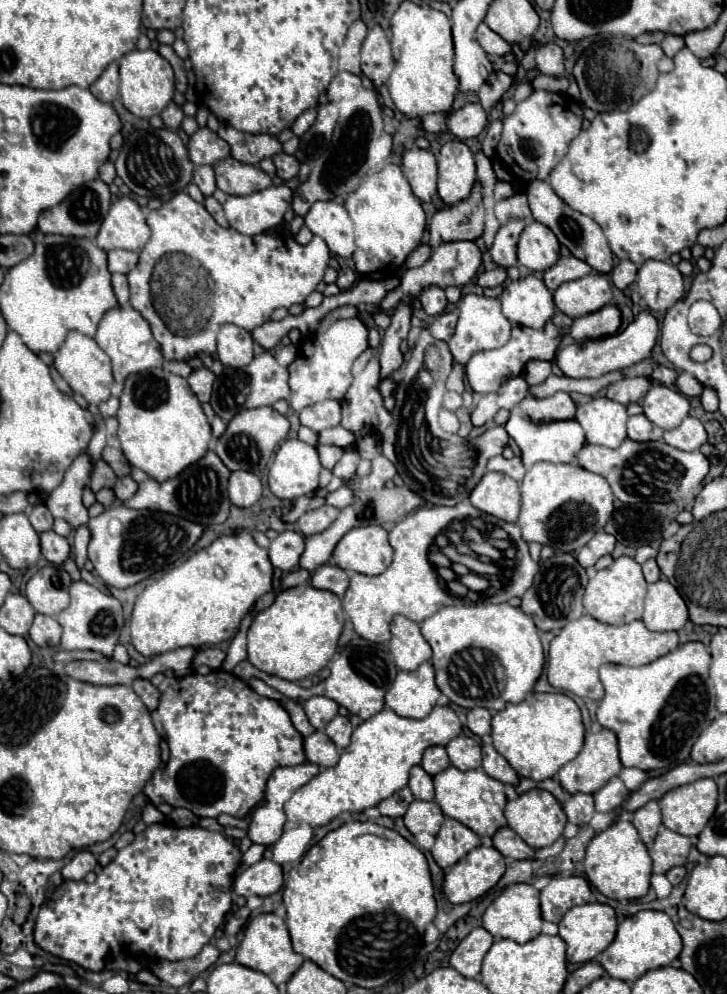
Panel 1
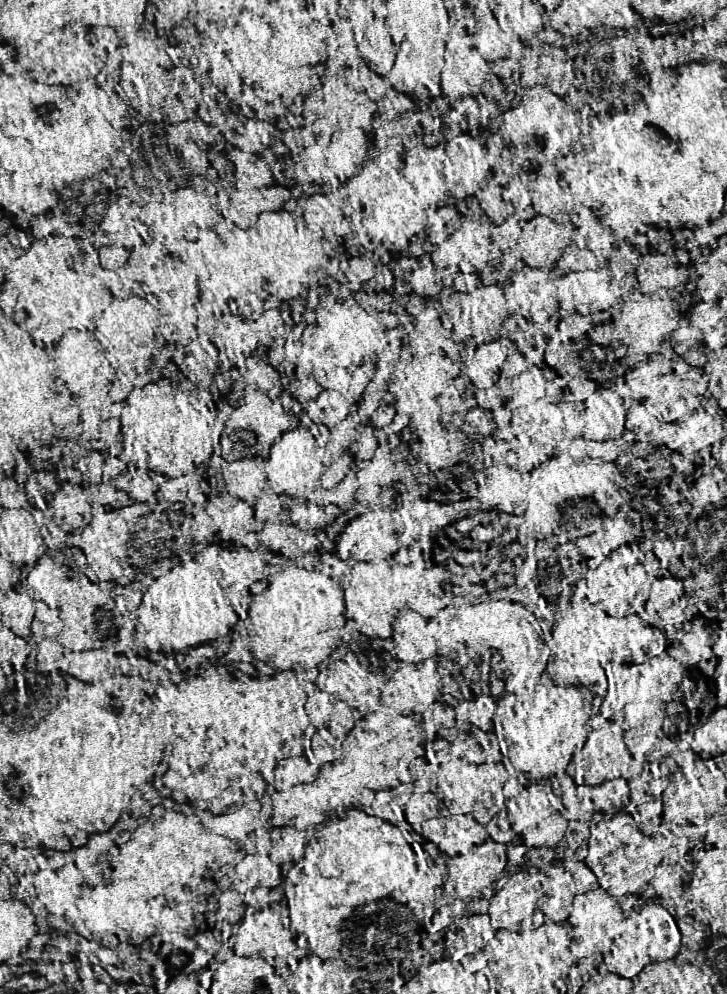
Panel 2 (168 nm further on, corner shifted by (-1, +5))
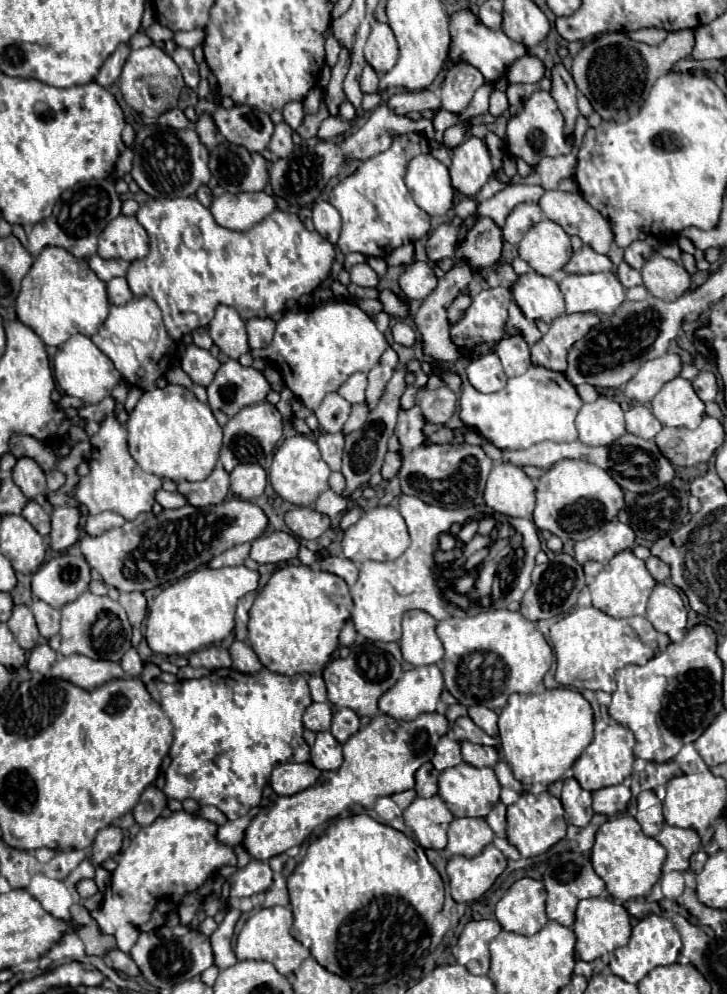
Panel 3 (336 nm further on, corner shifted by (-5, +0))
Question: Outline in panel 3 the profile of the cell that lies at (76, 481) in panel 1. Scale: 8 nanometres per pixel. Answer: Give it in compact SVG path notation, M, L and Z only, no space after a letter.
M55 507L51 515L51 547L57 551L67 551L77 543L81 527L79 527L79 509L77 507Z

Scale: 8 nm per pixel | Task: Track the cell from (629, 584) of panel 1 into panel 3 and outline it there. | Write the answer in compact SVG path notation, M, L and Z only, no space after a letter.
M621 551L601 569L601 573L589 585L589 591L593 597L593 607L601 609L603 613L615 619L623 619L623 617L633 617L633 615L645 615L645 605L655 585L657 583L647 571L645 561L637 559L633 551Z

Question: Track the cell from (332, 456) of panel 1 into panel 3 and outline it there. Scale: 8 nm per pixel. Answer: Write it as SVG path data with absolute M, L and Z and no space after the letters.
M365 403L353 405L353 411L351 411L351 415L349 415L349 421L347 421L345 427L343 427L343 435L349 435L349 433L353 433L355 429L359 429L359 427L365 423L367 415L369 415L369 411L367 411L367 405L365 405Z

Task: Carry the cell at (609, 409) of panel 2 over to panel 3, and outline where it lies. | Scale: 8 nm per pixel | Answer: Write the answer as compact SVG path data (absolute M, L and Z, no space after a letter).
M599 397L593 403L585 403L581 407L581 411L577 413L577 441L585 443L585 445L611 445L613 441L617 441L617 437L625 435L625 419L623 419L623 409L617 401L607 399L607 397Z

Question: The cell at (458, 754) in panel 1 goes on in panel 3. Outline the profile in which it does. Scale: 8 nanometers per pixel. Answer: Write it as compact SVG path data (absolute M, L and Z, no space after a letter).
M469 741L461 743L461 755L463 755L463 761L473 765L473 767L493 767L499 759L497 749L475 745Z

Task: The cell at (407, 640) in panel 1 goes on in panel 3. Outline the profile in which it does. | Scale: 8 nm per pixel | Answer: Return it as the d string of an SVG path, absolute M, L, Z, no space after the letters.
M407 611L403 615L403 637L399 647L403 659L415 667L441 661L443 643L435 635L435 619L425 611Z

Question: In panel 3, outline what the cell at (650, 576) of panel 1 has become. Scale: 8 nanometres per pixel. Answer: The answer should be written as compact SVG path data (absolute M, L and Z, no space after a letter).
M653 555L647 559L647 569L657 583L663 583L669 577L669 565L665 565L661 559L657 559Z

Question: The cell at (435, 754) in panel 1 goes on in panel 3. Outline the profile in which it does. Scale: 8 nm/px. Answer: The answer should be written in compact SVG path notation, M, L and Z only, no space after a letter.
M447 735L441 737L441 741L437 743L435 747L435 755L431 759L433 767L437 771L443 771L443 769L449 769L449 767L455 767L461 763L461 751L459 751L459 743L449 739Z

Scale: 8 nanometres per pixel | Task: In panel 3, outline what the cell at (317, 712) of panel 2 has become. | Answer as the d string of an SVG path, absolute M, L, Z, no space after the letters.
M311 703L303 715L303 723L311 731L329 731L333 709L329 703Z

